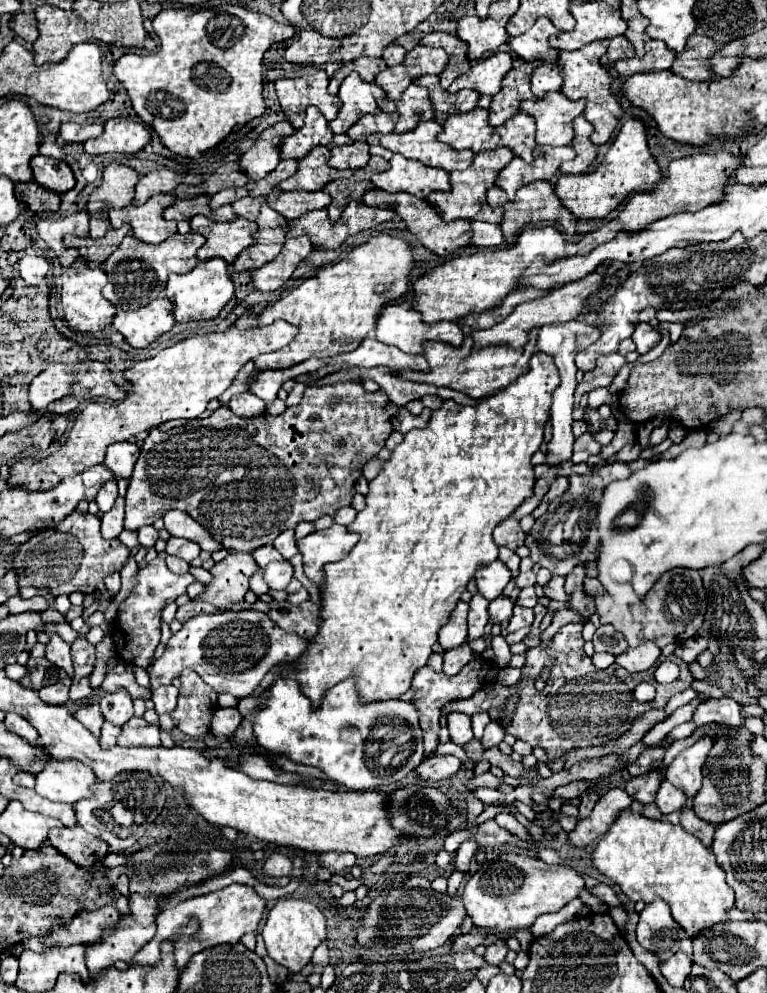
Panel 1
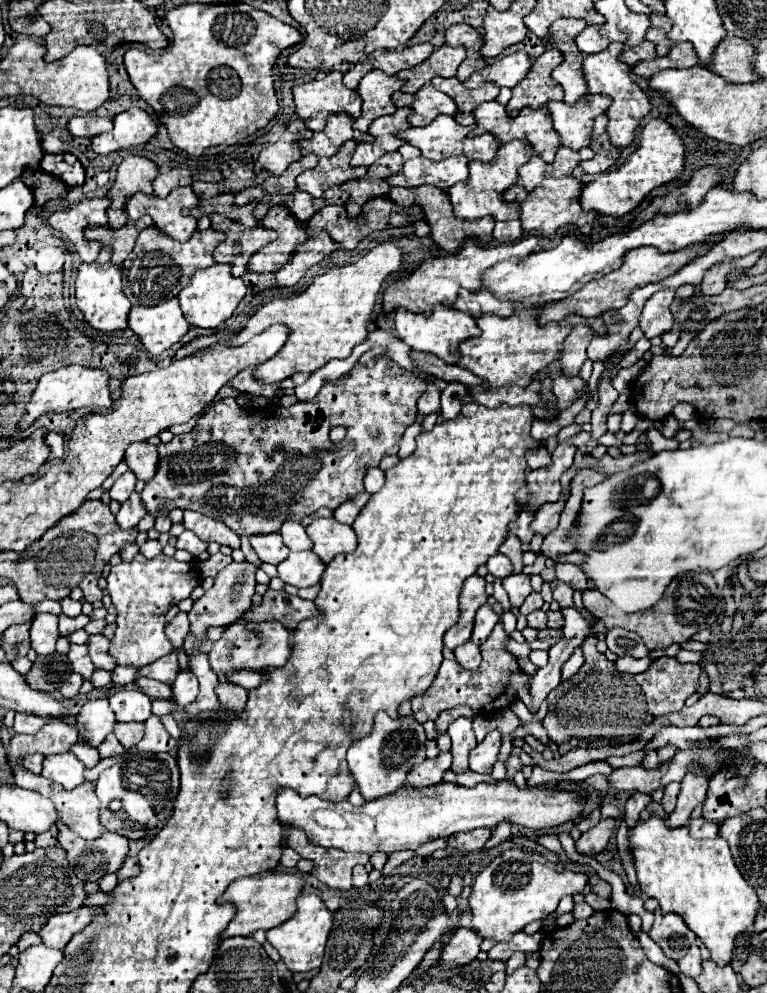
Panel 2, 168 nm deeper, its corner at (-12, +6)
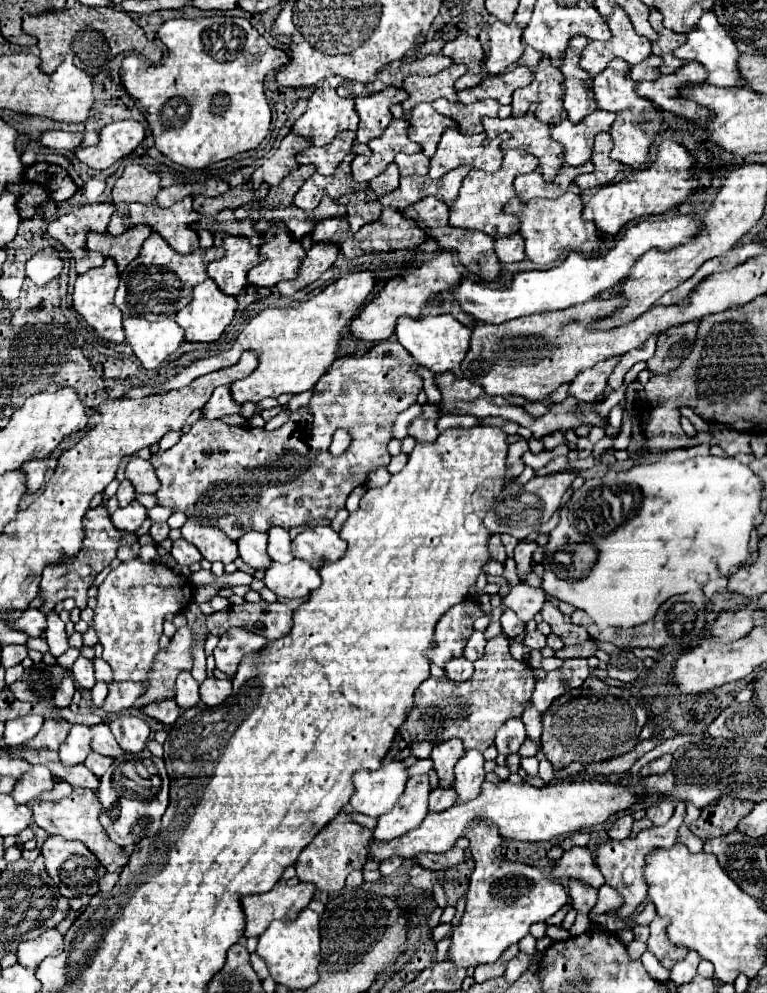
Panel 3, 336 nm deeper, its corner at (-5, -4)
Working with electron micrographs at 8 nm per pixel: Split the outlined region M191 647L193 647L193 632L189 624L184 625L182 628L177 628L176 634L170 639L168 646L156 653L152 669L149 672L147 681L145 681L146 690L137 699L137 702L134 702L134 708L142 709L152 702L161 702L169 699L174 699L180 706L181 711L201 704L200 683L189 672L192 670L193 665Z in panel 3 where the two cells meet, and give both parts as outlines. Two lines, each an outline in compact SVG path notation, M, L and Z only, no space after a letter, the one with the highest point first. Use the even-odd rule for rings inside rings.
M189 624L177 628L166 648L156 653L149 672L146 690L134 702L133 707L142 709L152 702L175 698L175 682L182 672L192 670L193 632Z
M182 672L177 676L175 682L175 702L180 706L181 711L193 708L201 704L199 693L200 683L192 677L192 673Z

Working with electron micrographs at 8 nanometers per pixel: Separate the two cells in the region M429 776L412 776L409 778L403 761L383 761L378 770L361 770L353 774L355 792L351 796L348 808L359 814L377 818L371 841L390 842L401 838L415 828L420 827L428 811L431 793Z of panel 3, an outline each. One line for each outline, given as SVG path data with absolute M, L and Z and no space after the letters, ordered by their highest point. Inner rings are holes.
M383 761L378 770L353 774L355 792L348 808L365 816L381 816L395 806L408 777L403 761Z
M426 774L408 777L395 806L377 817L377 826L373 828L371 841L385 843L394 841L420 827L429 814L431 787L428 777Z

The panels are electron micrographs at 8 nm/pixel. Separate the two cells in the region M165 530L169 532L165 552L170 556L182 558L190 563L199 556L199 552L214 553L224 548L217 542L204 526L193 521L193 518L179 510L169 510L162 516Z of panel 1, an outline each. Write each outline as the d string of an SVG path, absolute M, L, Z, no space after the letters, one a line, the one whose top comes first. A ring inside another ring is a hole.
M169 510L162 516L162 520L164 520L165 530L169 532L170 536L191 540L198 544L202 551L214 553L224 548L204 526L193 521L193 518L185 512Z
M170 536L166 544L165 552L167 552L168 555L182 558L182 560L188 563L193 562L193 560L199 556L199 552L201 552L198 544L185 538Z

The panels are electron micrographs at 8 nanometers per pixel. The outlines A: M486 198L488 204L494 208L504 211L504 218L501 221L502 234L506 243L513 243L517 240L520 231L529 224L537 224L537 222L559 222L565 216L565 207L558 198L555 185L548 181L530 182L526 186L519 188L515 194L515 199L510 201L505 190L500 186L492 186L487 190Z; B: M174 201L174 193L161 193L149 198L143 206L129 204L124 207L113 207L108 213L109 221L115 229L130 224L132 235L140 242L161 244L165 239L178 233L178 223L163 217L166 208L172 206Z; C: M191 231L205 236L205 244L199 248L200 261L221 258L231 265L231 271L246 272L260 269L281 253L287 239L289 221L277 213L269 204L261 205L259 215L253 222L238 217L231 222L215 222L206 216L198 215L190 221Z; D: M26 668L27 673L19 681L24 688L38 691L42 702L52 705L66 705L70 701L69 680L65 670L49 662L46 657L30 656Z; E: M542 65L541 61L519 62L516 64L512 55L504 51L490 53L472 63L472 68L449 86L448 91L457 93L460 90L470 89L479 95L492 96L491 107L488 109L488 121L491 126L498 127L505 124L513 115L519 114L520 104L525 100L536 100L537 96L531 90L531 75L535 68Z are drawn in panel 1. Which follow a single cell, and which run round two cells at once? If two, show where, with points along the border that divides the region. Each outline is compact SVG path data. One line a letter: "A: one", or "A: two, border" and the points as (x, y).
A: one
B: one
C: two, border (255, 221), (255, 241), (236, 256), (232, 265)
D: two, border (66, 682), (60, 680), (37, 690)
E: two, border (515, 63), (504, 76), (500, 90), (492, 96)

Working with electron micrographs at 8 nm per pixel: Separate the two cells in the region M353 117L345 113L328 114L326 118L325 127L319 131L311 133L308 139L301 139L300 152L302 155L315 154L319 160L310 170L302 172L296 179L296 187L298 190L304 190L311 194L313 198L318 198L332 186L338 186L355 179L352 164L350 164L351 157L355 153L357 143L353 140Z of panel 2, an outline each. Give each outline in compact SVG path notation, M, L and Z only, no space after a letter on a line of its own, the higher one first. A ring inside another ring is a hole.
M345 113L328 114L325 127L311 133L308 139L301 139L300 152L302 155L315 154L317 157L334 156L340 146L353 139L353 117Z
M352 139L348 140L334 156L319 157L319 160L310 170L302 172L296 179L298 190L304 190L313 198L318 198L332 186L338 186L355 179L351 157L355 153L357 143Z

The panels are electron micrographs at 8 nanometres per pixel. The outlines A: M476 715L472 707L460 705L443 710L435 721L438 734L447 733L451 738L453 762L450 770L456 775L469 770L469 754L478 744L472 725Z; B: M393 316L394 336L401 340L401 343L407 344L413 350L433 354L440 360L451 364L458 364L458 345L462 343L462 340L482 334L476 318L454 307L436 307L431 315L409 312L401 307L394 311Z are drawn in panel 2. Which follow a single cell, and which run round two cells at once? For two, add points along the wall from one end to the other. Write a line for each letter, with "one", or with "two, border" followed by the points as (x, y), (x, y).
A: two, border (472, 718), (468, 716), (456, 718), (447, 727), (446, 732)
B: one

